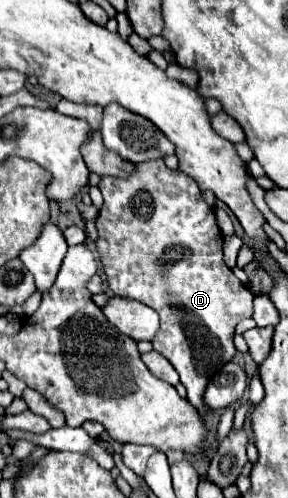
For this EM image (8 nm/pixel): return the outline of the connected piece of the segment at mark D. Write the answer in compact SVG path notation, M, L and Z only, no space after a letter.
M155 159L155 161L143 161L135 167L135 173L127 179L117 179L117 177L103 177L99 183L99 189L103 193L103 207L99 211L97 217L97 231L99 231L99 239L97 239L97 253L103 265L103 271L107 275L107 285L113 291L113 295L121 295L121 297L133 297L145 305L149 305L151 309L155 309L159 313L159 331L155 335L155 339L151 339L151 345L157 353L163 353L165 359L171 361L171 365L175 367L175 371L181 377L181 383L187 387L187 399L193 407L199 409L201 415L205 415L205 405L203 405L203 389L209 383L209 379L227 363L233 359L233 355L237 353L235 345L233 345L233 335L235 335L235 327L241 319L251 317L253 313L253 293L233 275L233 271L225 265L223 261L223 235L221 229L217 225L215 213L213 209L201 199L201 189L197 187L195 179L191 179L189 175L185 175L183 171L171 171L167 169L167 165L163 163L163 159Z

